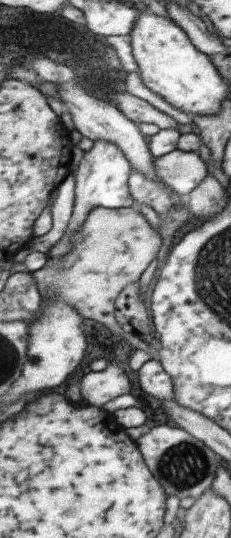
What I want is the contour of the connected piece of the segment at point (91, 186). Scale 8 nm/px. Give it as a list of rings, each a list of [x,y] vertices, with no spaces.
[[[106,140],[94,141],[93,147],[84,152],[78,167],[72,171],[76,177],[73,213],[67,225],[67,230],[47,253],[49,259],[60,259],[65,253],[70,253],[70,250],[74,247],[72,246],[72,236],[78,233],[80,226],[89,216],[91,209],[95,207],[121,209],[123,207],[136,206],[128,187],[131,169],[132,164],[116,144]]]

